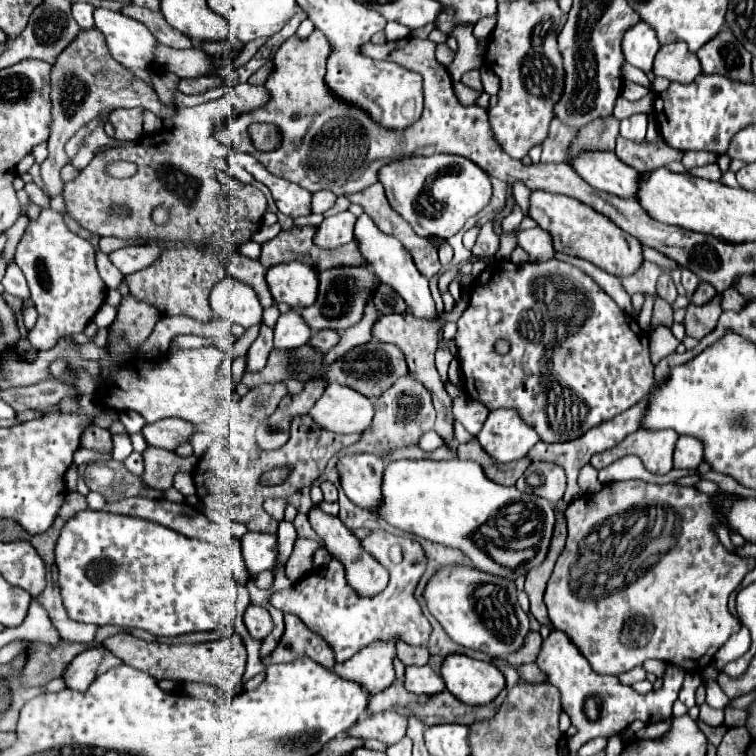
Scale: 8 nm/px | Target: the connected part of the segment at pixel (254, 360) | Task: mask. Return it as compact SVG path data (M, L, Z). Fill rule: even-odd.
M262 323L260 335L256 337L256 341L248 349L248 367L246 369L260 371L266 365L270 349L272 349L272 329L266 323Z

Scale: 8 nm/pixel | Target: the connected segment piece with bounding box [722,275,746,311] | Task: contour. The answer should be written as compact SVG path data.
M737 275L730 289L726 289L726 291L722 293L722 309L724 309L724 311L742 311L744 305L746 305L746 301L736 293L735 289L736 283L741 276L742 275Z

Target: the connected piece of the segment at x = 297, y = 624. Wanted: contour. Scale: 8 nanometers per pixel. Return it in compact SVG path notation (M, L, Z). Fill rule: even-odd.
M286 615L284 623L286 623L286 633L278 645L278 651L274 651L272 657L264 659L266 665L294 661L306 655L318 661L320 665L324 665L326 669L334 667L334 649L328 645L328 641L322 635L306 627L306 623L296 615Z

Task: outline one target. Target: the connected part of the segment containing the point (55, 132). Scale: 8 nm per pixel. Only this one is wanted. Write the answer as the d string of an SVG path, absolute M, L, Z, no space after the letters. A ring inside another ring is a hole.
M98 29L82 31L78 39L74 39L56 59L52 69L52 109L54 109L54 121L52 121L52 141L48 143L48 157L40 165L42 167L42 179L48 189L50 197L56 197L62 193L62 179L60 169L68 163L68 157L64 153L66 141L88 121L100 117L106 109L118 109L118 107L144 107L152 111L156 117L172 117L174 109L168 109L160 103L156 91L138 79L130 69L118 65L114 57L110 57L106 39ZM80 85L82 89L78 89Z

